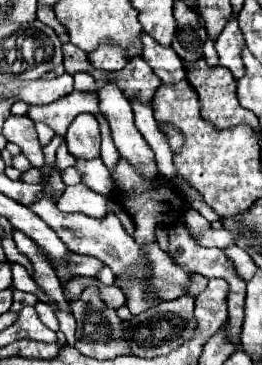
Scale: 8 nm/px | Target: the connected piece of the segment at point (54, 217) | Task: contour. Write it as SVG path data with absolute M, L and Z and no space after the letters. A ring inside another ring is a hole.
M46 185L46 197L42 201L36 201L30 209L36 211L36 215L40 215L40 219L44 219L54 231L56 235L60 235L62 243L68 247L68 251L78 253L78 255L90 255L100 259L104 265L108 265L114 273L130 273L130 279L124 279L124 295L126 295L126 305L130 309L130 313L138 315L142 311L146 311L146 307L152 307L160 301L146 301L144 299L144 285L146 285L146 277L148 277L148 263L140 251L140 245L132 239L132 235L128 235L120 223L120 219L116 217L116 199L108 199L108 213L102 219L94 219L88 217L84 213L62 213L58 211L58 207L52 201L52 189L50 185Z

